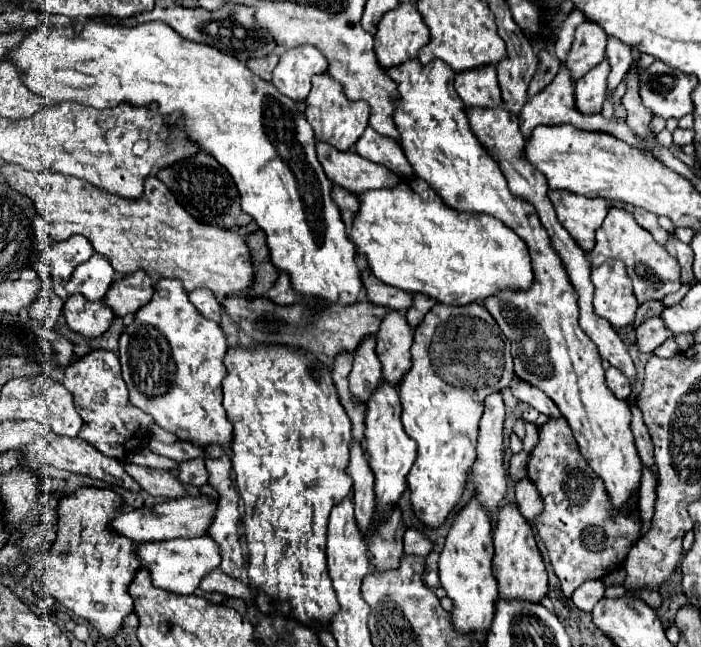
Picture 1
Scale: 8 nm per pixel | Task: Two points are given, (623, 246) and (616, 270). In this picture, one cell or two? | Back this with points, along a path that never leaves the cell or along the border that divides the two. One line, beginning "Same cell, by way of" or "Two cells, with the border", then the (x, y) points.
Two cells, with the border (591, 266), (601, 265), (607, 260), (623, 261), (626, 264), (628, 277), (630, 277), (633, 283), (634, 297), (636, 297), (639, 304)

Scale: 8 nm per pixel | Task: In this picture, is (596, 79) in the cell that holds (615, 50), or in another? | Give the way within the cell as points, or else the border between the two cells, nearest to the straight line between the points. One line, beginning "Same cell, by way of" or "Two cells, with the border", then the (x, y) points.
Two cells, with the border (605, 58), (607, 59), (607, 64), (610, 64), (610, 74), (607, 78), (607, 91), (605, 99)

